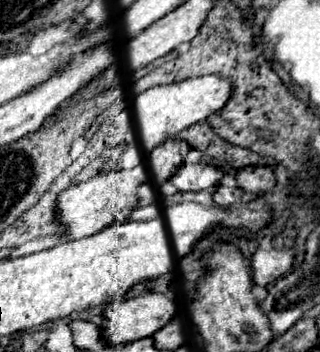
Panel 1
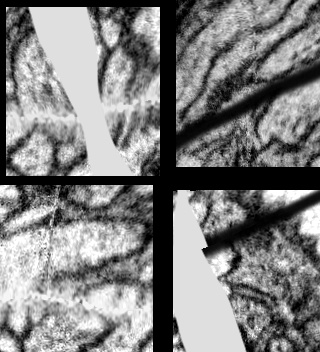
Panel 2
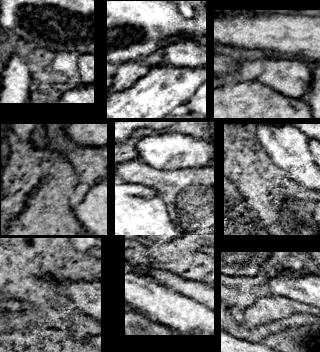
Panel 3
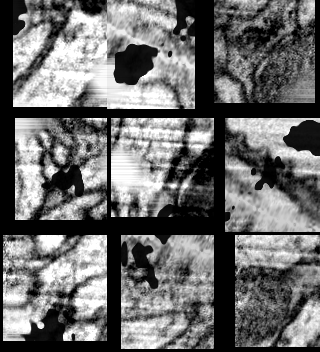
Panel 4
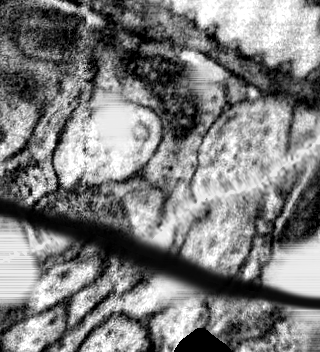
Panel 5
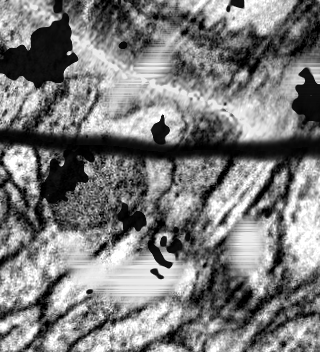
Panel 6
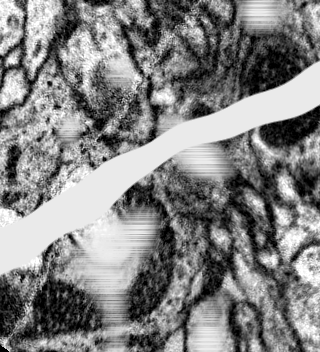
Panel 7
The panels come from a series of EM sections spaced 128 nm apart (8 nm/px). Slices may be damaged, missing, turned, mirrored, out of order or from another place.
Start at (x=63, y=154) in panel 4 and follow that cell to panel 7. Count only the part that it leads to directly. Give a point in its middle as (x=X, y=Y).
(x=16, y=85)

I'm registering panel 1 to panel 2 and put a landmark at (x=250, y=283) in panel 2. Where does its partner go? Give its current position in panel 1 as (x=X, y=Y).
(x=210, y=126)

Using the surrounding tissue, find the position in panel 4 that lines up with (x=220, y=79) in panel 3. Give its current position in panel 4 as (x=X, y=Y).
(x=25, y=45)

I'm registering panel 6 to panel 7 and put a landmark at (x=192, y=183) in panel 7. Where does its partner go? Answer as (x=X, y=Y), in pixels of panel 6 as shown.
(x=194, y=177)

